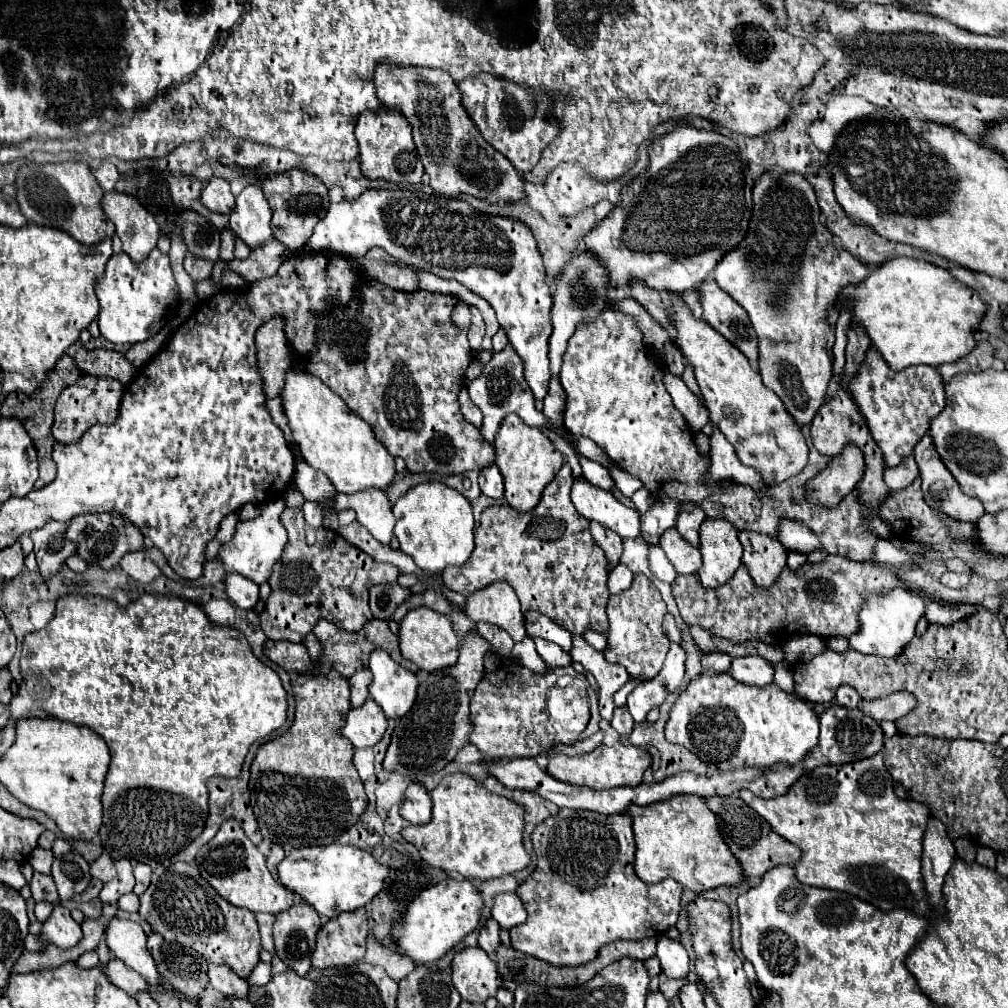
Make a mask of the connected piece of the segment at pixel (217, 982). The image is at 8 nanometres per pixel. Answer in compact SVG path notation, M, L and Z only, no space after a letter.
M210 965L208 967L208 977L210 977L210 985L216 991L220 991L224 997L226 995L248 995L246 979L238 977L226 965Z

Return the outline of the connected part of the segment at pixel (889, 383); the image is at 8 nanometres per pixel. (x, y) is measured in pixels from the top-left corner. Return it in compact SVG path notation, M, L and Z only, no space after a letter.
M874 349L868 351L858 377L850 383L850 393L864 415L874 441L882 449L886 467L898 467L908 455L912 455L914 445L926 435L930 419L946 405L942 377L936 367L916 365L904 371L892 371Z

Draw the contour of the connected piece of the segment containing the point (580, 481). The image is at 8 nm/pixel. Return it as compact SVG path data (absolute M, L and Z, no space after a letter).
M586 477L574 479L572 503L582 517L588 521L598 521L600 525L612 529L620 537L640 535L640 515L614 499L612 493L586 483Z

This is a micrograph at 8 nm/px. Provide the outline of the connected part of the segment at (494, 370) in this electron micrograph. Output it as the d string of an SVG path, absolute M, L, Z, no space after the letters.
M510 345L504 351L494 353L492 361L482 369L482 375L478 379L470 381L466 387L468 387L470 399L480 407L480 411L484 415L482 435L486 437L488 443L494 443L494 437L500 427L500 419L504 419L510 413L516 413L530 427L547 426L548 419L542 412L534 409L534 395L522 377L522 359L514 353L514 349Z

